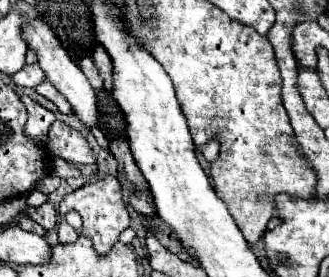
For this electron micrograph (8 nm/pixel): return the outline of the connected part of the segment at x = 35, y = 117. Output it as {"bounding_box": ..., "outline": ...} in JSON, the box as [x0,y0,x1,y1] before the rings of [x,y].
{"bounding_box":[20,95,56,147],"outline":[[[22,95],[20,97],[24,103],[26,103],[26,109],[28,109],[28,123],[26,123],[26,131],[28,131],[28,137],[34,139],[36,143],[40,143],[42,147],[46,145],[46,137],[48,137],[48,131],[50,131],[50,125],[56,121],[54,113],[44,109],[42,105],[38,105],[34,99],[30,99],[28,95]]]}

